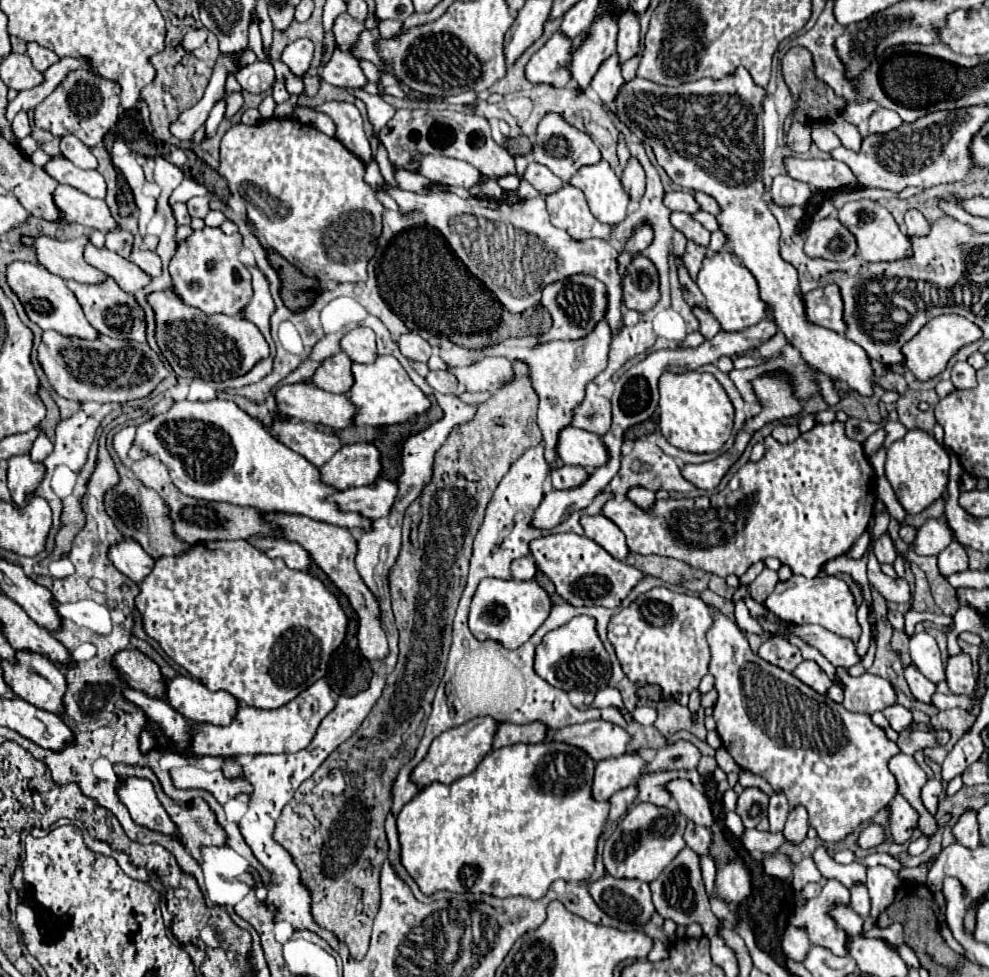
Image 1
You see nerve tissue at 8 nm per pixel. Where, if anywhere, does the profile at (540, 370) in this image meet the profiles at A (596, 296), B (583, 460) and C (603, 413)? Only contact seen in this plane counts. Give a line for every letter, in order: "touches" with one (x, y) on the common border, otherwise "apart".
A: touches (576, 338)
B: touches (556, 442)
C: touches (581, 401)

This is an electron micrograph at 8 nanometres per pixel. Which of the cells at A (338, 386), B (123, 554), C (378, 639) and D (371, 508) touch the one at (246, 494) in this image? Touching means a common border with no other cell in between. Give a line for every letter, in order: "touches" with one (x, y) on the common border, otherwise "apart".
A: apart
B: apart
C: touches (311, 518)
D: touches (346, 510)

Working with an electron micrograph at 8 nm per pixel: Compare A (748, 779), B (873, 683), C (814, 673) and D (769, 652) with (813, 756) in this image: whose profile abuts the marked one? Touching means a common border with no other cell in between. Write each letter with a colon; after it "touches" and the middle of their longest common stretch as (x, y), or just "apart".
A: touches (759, 776)
B: touches (855, 711)
C: touches (806, 684)
D: touches (773, 664)

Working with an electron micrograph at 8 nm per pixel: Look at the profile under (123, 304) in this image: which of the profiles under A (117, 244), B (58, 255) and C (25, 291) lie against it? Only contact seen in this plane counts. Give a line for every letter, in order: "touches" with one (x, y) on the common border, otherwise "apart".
A: apart
B: touches (87, 282)
C: touches (82, 309)

